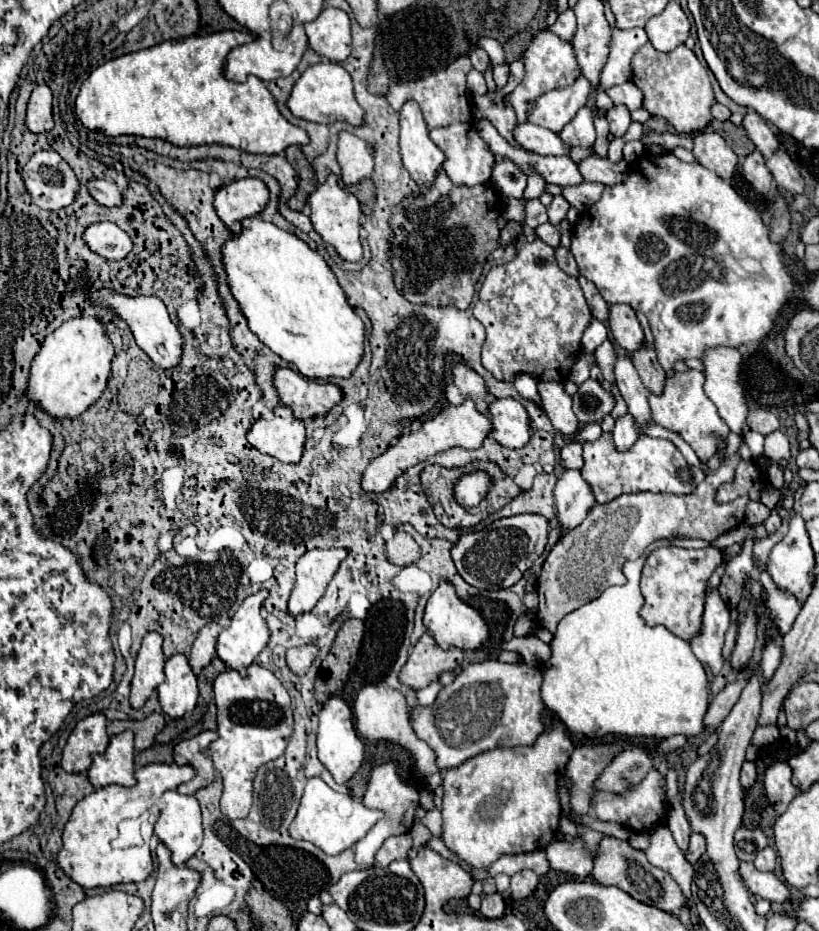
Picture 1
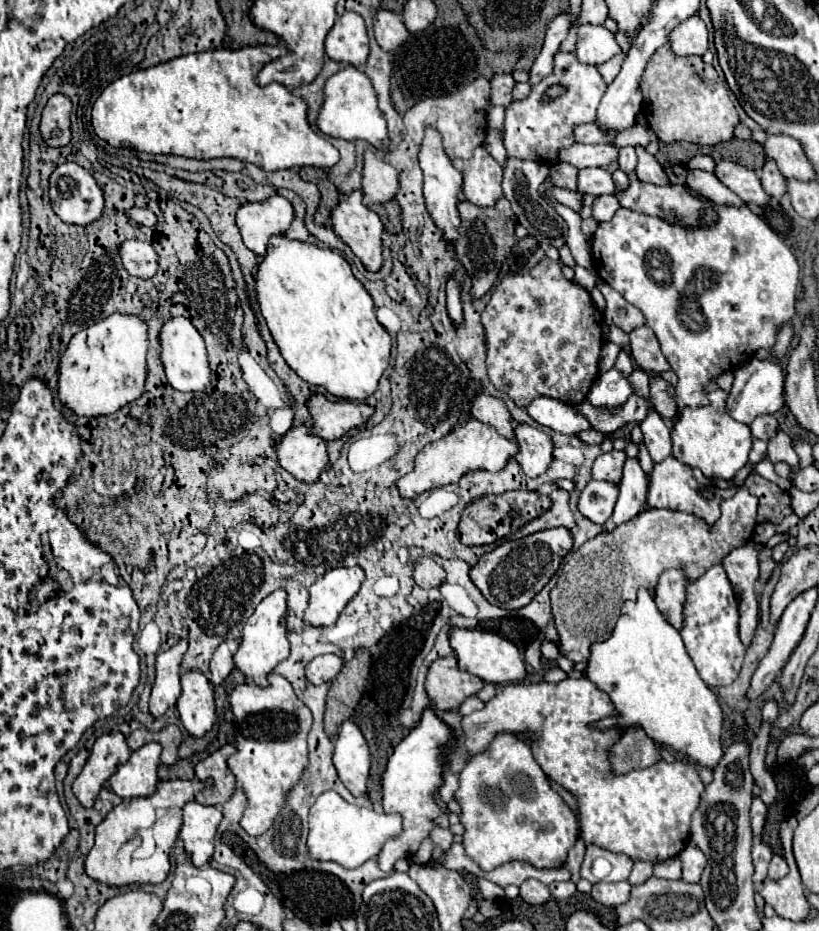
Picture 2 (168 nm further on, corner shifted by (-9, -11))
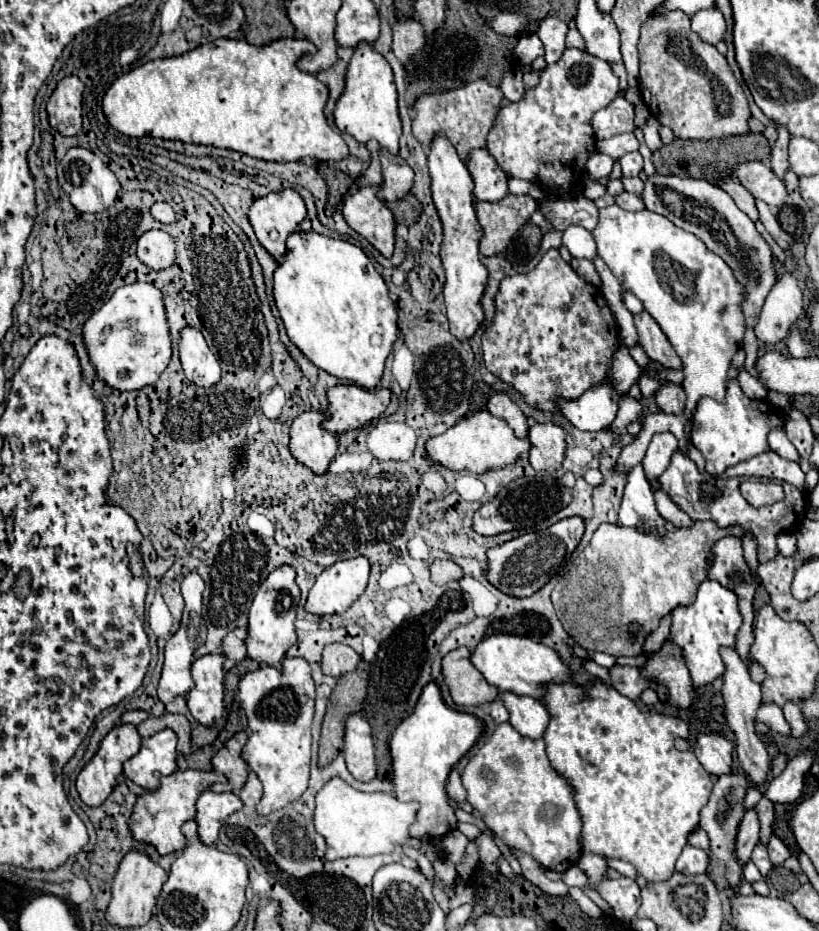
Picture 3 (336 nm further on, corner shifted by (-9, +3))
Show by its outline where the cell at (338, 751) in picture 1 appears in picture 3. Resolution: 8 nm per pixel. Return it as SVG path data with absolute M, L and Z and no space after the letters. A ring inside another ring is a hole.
M351 714L345 722L345 762L349 772L359 782L375 778L375 746L371 738L371 726L361 714Z

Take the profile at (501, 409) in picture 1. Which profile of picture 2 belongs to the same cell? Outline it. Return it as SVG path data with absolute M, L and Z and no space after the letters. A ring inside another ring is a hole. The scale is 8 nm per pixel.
M519 424L515 428L515 440L519 444L515 460L521 464L523 472L529 478L545 474L553 460L553 440L545 432L527 424Z

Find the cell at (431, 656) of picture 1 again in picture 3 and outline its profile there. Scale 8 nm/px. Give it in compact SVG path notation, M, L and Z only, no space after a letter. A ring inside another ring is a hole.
M455 648L441 660L441 674L457 706L477 706L497 700L499 688L489 684L469 660L469 648Z

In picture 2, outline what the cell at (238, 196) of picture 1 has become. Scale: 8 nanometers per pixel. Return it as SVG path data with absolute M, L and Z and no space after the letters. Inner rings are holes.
M271 196L263 202L243 204L237 212L237 226L241 230L243 242L257 256L265 256L269 238L285 234L293 220L293 206L283 196Z

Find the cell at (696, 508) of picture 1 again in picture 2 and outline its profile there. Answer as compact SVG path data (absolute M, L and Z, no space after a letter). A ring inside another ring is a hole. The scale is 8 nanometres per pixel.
M739 488L739 492L721 504L721 518L709 530L709 526L687 512L673 512L665 508L649 508L639 514L635 520L617 526L613 532L603 532L593 540L585 542L577 552L571 552L569 562L563 568L563 574L557 586L551 590L551 612L555 628L561 636L561 654L573 662L589 660L589 646L593 642L603 642L613 632L617 618L621 616L621 606L627 600L637 598L637 590L645 588L649 594L655 594L657 582L665 570L683 570L687 582L695 582L703 576L711 566L721 564L723 558L739 546L745 546L753 538L755 530L755 514L757 514L757 498L749 494L747 488Z

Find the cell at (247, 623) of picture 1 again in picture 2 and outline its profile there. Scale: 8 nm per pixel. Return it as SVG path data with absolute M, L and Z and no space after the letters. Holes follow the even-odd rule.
M275 590L267 598L263 598L251 618L243 628L241 646L235 654L235 666L245 674L245 678L257 686L267 686L267 674L289 656L289 640L285 628L285 614L287 614L287 594L285 590Z

